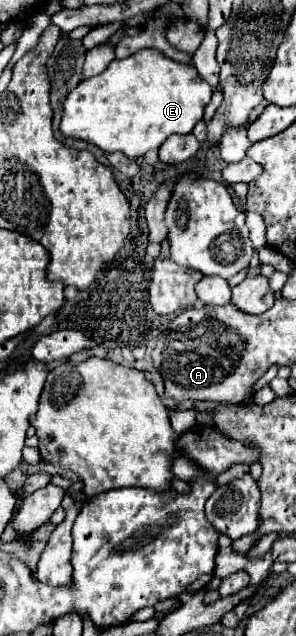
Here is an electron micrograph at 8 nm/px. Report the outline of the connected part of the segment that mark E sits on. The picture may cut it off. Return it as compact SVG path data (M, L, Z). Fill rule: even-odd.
M138 50L124 60L112 60L110 66L96 78L82 80L66 98L60 130L64 136L94 142L104 152L124 152L136 160L148 150L158 150L172 134L190 134L196 122L202 120L204 108L210 102L212 88L194 70L192 64L180 64L170 60L158 50Z

